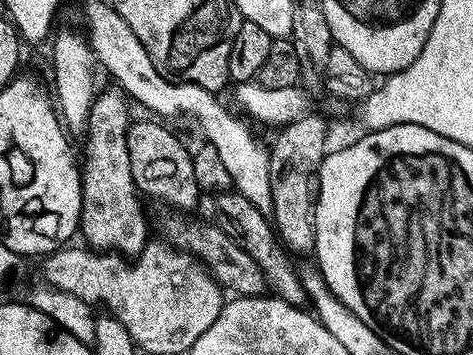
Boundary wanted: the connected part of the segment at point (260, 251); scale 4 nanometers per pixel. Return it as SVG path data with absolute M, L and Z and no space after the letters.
M236 190L218 195L214 202L218 214L221 215L220 226L227 235L232 237L235 244L256 260L262 274L264 274L268 293L274 298L284 300L290 306L304 307L309 300L307 292L302 286L298 271L289 262L290 257L278 242L274 227L266 213L255 207L253 203Z

